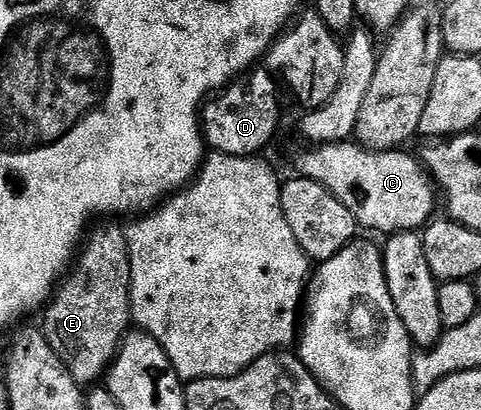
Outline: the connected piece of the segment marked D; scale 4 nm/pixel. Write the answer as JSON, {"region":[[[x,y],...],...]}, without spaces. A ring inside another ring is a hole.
{"region":[[[255,67],[236,77],[218,96],[208,100],[201,109],[204,142],[214,152],[234,157],[262,154],[262,149],[279,133],[279,89],[275,81],[266,68]]]}

